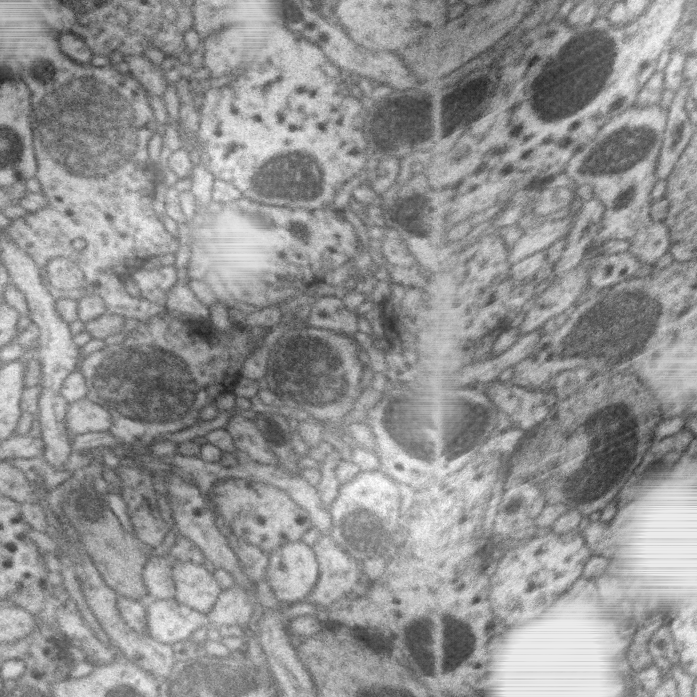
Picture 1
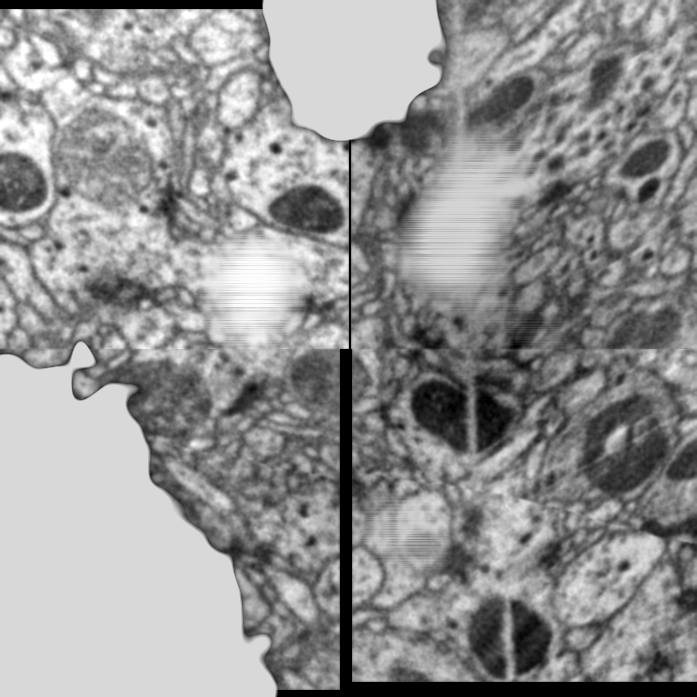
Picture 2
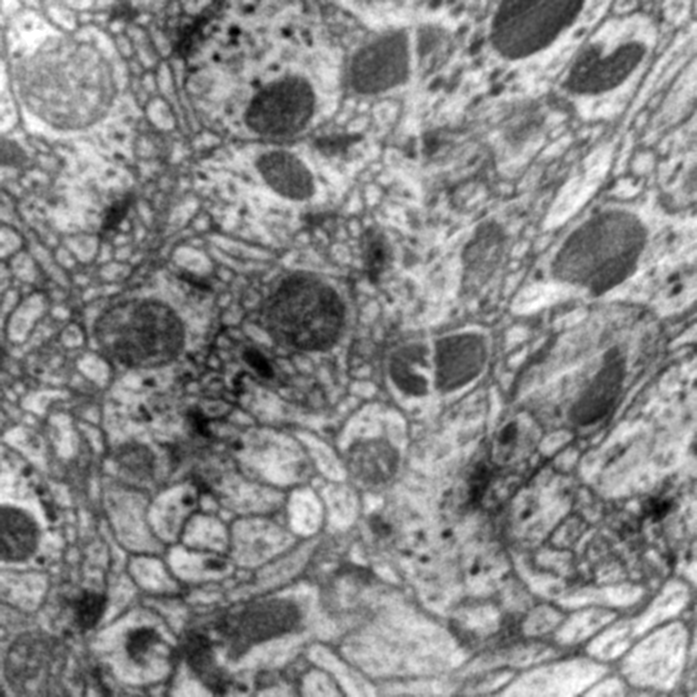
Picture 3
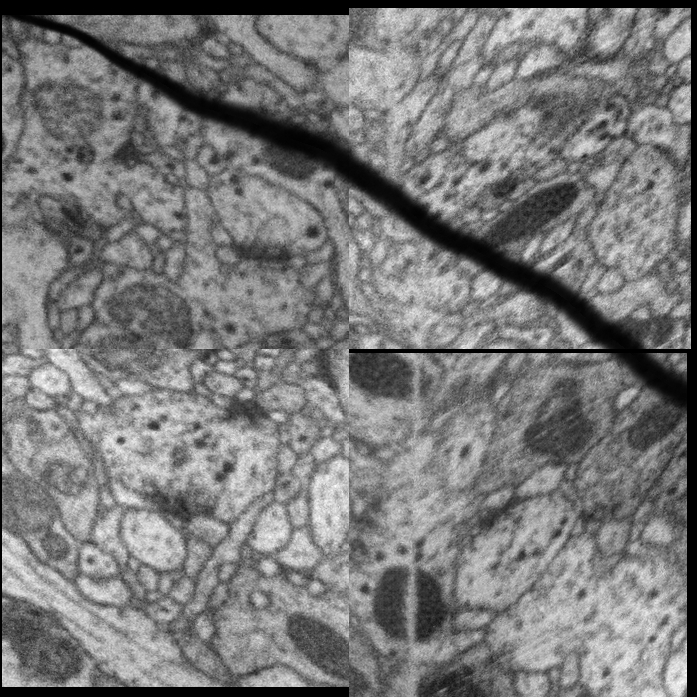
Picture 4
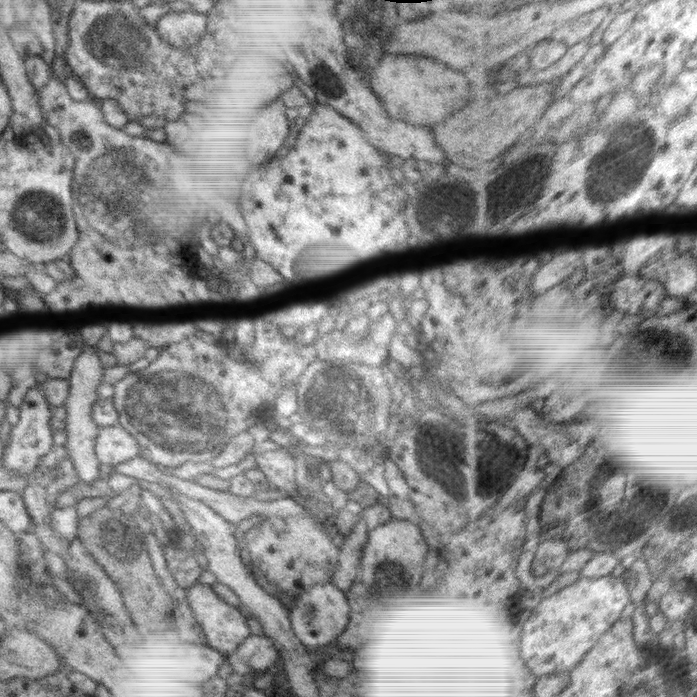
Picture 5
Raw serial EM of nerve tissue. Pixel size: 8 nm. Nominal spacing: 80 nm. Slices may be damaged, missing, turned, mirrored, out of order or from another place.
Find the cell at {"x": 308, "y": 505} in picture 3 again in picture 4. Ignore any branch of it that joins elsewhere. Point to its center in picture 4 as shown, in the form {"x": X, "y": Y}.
{"x": 272, "y": 531}

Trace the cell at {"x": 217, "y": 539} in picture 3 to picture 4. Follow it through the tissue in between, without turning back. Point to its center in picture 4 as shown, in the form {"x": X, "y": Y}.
{"x": 148, "y": 534}

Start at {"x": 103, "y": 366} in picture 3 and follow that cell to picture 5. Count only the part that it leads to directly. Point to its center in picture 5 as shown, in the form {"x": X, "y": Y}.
{"x": 114, "y": 445}

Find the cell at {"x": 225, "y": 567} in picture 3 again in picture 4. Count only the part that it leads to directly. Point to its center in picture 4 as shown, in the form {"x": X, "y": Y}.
{"x": 111, "y": 591}

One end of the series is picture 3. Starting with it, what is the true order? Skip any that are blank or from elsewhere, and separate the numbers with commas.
3, 1, 5, 2, 4

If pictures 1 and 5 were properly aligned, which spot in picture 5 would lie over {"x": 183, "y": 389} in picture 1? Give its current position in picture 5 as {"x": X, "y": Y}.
{"x": 216, "y": 420}

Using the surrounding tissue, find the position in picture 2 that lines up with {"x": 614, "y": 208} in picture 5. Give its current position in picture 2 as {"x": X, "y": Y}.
{"x": 593, "y": 126}

